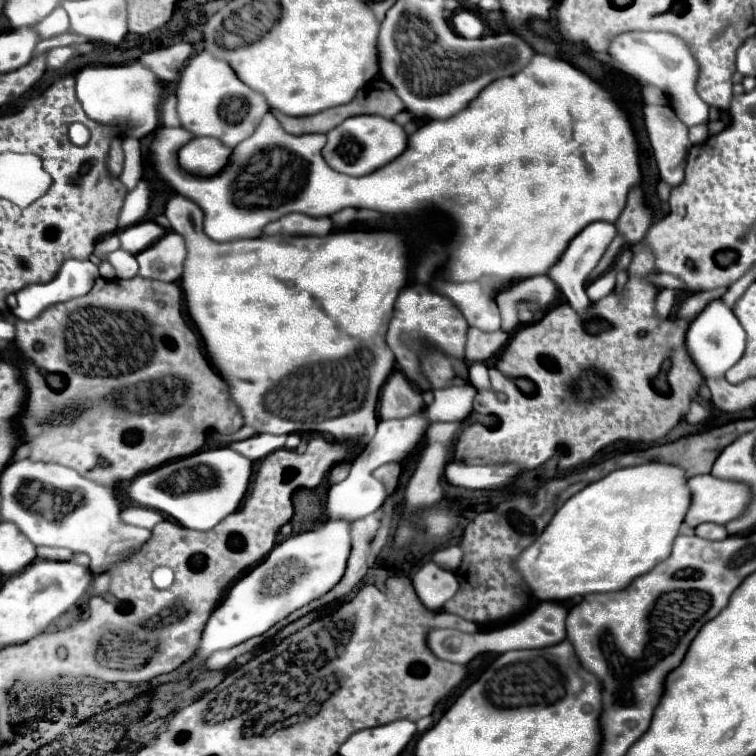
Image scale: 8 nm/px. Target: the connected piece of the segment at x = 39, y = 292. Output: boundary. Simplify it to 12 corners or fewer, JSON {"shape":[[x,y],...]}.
{"shape":[[69,258],[51,282],[15,294],[13,314],[35,320],[53,304],[85,296],[99,270]]}

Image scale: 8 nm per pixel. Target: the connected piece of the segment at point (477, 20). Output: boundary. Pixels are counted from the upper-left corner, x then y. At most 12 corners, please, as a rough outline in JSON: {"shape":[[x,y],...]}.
{"shape":[[459,10],[453,28],[463,38],[481,38],[485,24],[477,12]]}

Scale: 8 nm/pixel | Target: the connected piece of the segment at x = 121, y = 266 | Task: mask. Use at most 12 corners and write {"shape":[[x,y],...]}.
{"shape":[[115,250],[105,260],[115,268],[117,278],[138,274],[135,256]]}

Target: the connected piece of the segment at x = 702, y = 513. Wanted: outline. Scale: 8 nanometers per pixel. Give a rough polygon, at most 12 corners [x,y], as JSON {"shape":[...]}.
{"shape":[[693,476],[685,524],[729,524],[745,514],[743,482]]}

